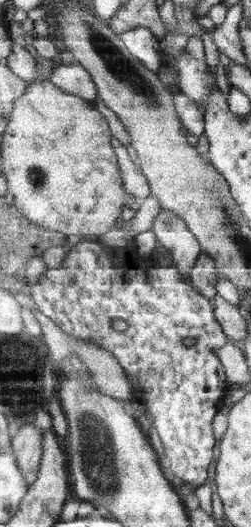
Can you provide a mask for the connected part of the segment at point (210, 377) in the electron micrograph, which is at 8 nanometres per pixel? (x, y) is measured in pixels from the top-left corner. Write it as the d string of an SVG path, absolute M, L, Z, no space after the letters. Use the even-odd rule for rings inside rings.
M98 240L81 241L72 246L63 266L47 268L39 280L31 285L28 294L36 307L66 333L78 339L93 341L116 356L134 386L136 399L143 401L152 415L152 425L163 444L169 475L195 488L209 483L213 476L212 461L216 449L212 423L220 411L220 403L226 401L230 386L225 365L218 357L219 349L230 338L215 316L213 302L202 295L178 268L156 266L150 258L146 259L138 253L134 243L129 247L111 248ZM114 319L124 320L128 325L127 330L116 331L112 327Z

